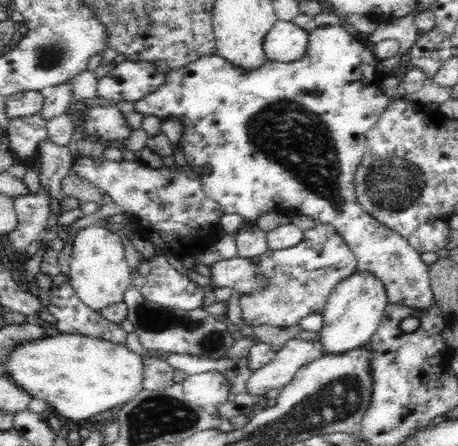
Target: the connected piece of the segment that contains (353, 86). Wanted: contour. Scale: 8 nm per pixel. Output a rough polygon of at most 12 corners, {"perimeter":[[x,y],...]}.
{"perimeter":[[343,26],[253,72],[212,53],[134,103],[224,215],[331,225],[389,304],[429,266],[355,193],[390,99]]}

